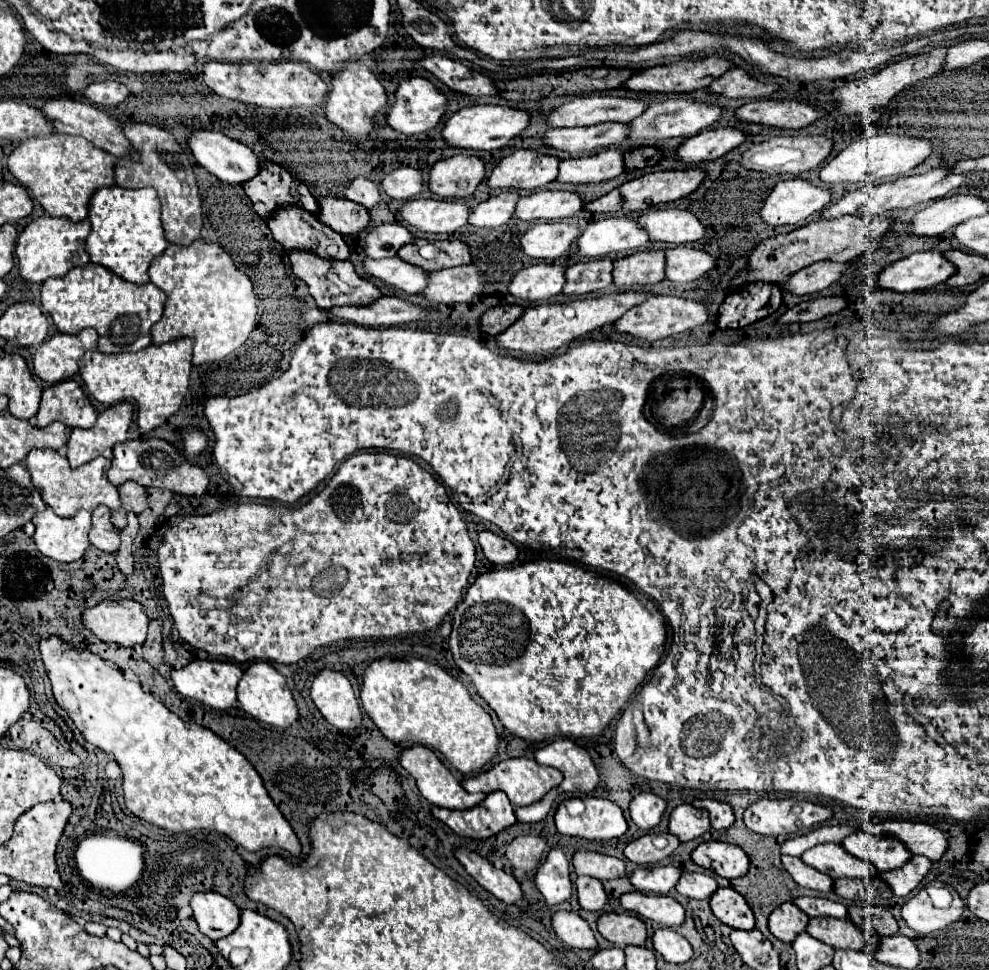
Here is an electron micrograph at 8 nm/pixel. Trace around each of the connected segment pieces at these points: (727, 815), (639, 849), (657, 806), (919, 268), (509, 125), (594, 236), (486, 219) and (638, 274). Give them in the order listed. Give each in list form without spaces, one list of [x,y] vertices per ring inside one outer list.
[[[696,799],[692,803],[696,809],[704,809],[710,813],[710,821],[712,821],[712,827],[722,831],[722,829],[728,829],[732,827],[734,823],[734,813],[732,813],[732,807],[728,803],[722,803],[722,801],[714,801],[714,799]]]
[[[666,833],[666,837],[668,837],[668,847],[666,849],[656,849],[652,845],[652,835],[644,835],[644,837],[634,839],[632,843],[628,843],[626,849],[624,849],[624,855],[626,855],[626,859],[634,861],[636,865],[654,865],[654,863],[660,863],[670,853],[674,853],[676,847],[680,845],[680,841],[674,835]]]
[[[638,793],[630,801],[630,817],[640,829],[654,829],[666,811],[666,801],[654,793]]]
[[[940,251],[912,253],[910,257],[888,265],[878,275],[878,285],[900,293],[912,293],[942,285],[954,273],[956,267]]]
[[[476,105],[466,107],[454,113],[442,131],[442,137],[452,147],[464,147],[464,149],[498,149],[504,147],[510,139],[520,135],[530,125],[530,113],[524,109],[512,109],[506,105]]]
[[[604,217],[600,221],[594,221],[588,225],[588,229],[582,231],[578,237],[578,253],[588,259],[600,259],[606,255],[616,255],[616,253],[626,253],[626,251],[636,251],[648,245],[648,235],[638,227],[636,217]]]
[[[504,191],[496,197],[490,197],[484,203],[478,203],[470,215],[470,225],[494,229],[494,227],[508,223],[510,217],[514,215],[514,207],[516,207],[518,199],[520,199],[518,193]]]
[[[660,249],[638,251],[614,261],[614,283],[618,287],[652,285],[666,277],[666,253]]]

